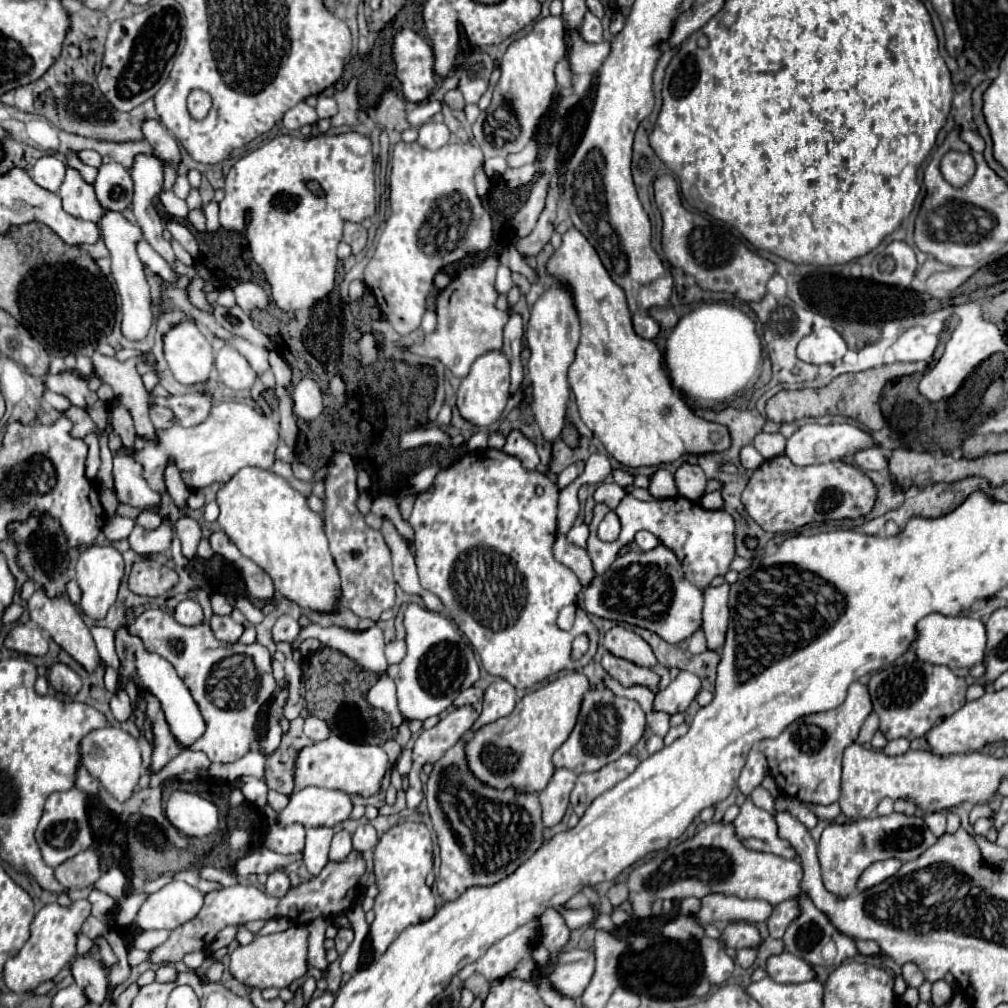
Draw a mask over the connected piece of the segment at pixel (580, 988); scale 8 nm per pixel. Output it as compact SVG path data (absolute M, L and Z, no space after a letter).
M583 949L561 951L557 955L557 961L551 963L549 983L563 997L577 999L589 985L593 969L595 969L595 955L591 951Z

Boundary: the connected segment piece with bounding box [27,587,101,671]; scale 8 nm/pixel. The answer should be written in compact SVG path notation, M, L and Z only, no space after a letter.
M37 587L37 591L31 595L31 599L27 601L27 607L29 607L29 613L31 613L31 619L35 623L39 623L49 635L51 639L61 645L75 661L79 661L87 671L95 671L97 665L101 663L99 659L99 653L95 649L95 641L91 637L91 631L89 627L85 625L79 609L69 601L67 595L57 595L57 597L49 597L45 593L45 589Z

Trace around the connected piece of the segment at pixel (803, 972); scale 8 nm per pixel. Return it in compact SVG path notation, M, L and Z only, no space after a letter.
M787 951L771 955L767 959L765 971L777 983L803 983L815 979L813 969L805 961L801 961L801 957L793 957Z

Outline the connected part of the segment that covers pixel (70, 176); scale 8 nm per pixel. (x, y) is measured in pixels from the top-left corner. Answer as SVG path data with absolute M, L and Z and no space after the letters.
M67 169L67 177L59 189L59 197L63 201L63 209L69 215L77 219L99 223L103 209L95 197L93 187L81 179L79 171Z

